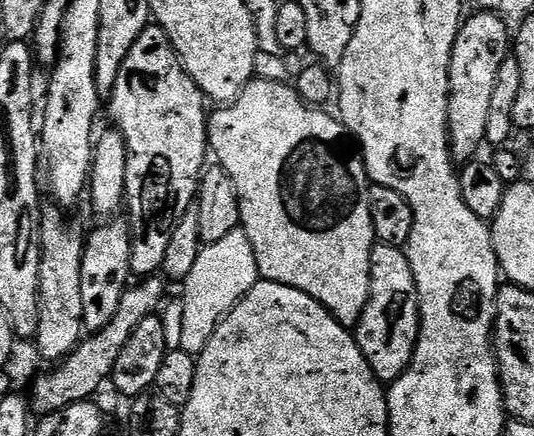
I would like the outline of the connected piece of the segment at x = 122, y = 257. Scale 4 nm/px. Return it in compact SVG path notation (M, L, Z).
M106 221L103 227L95 229L91 235L87 234L82 249L82 264L80 265L80 302L84 308L83 328L87 332L98 332L112 321L117 309L120 307L121 298L131 286L132 272L130 262L132 261L132 241L130 240L129 222L114 223L118 221Z

